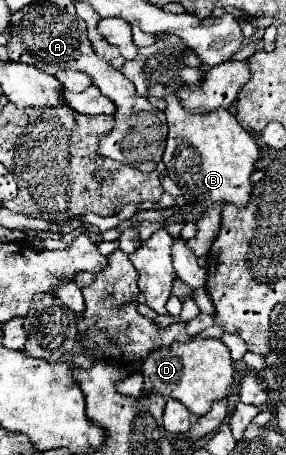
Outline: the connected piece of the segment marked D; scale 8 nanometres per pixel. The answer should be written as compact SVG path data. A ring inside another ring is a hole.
M191 339L189 343L173 343L169 347L159 347L143 363L145 391L167 395L185 403L193 415L203 415L219 399L227 399L233 391L235 369L229 349L221 339Z

